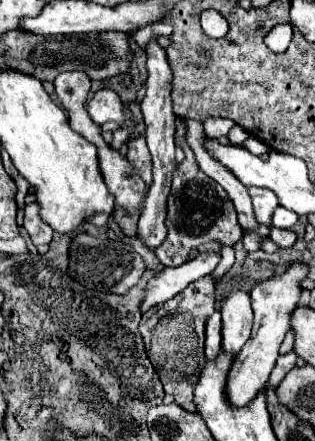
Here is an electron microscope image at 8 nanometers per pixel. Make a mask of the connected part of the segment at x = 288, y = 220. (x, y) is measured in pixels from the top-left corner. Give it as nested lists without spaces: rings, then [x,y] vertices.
[[[280,206],[280,208],[276,208],[274,222],[272,222],[274,226],[278,226],[278,228],[292,228],[296,222],[298,222],[296,212],[292,212],[292,210],[284,210],[282,206]]]

